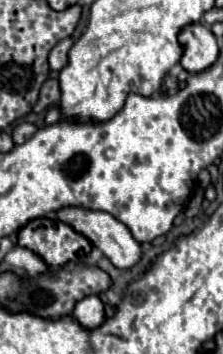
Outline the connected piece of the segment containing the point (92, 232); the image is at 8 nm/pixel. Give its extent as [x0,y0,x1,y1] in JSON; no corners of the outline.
[57,207,141,269]

